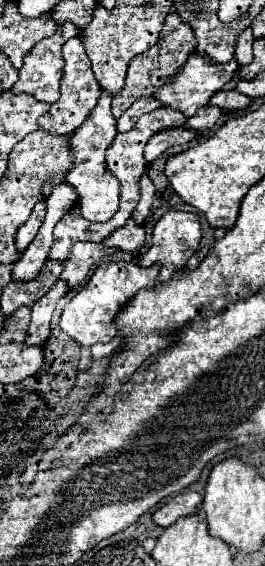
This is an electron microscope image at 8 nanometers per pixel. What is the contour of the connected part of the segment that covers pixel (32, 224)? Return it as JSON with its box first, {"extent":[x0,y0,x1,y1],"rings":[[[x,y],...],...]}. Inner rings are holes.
{"extent":[16,201,46,251],"rings":[[[42,201],[42,203],[34,205],[28,221],[18,229],[18,233],[16,233],[16,245],[18,245],[20,251],[24,251],[32,243],[32,239],[36,237],[40,225],[44,221],[44,213],[46,213],[46,209],[44,209],[44,201]]]}

